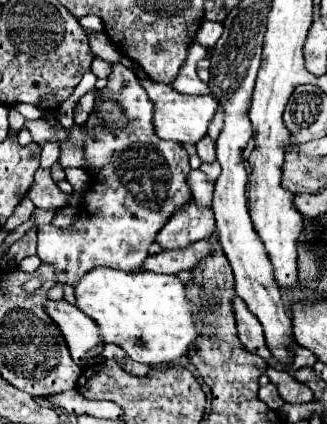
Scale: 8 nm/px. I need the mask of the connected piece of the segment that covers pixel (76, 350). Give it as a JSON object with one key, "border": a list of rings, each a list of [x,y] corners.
{"border":[[[47,300],[43,308],[51,316],[51,320],[55,320],[55,324],[59,326],[73,362],[83,368],[87,364],[85,354],[95,344],[101,342],[99,328],[89,316],[83,316],[83,312],[77,306],[71,306],[65,300],[59,300],[59,302]]]}

